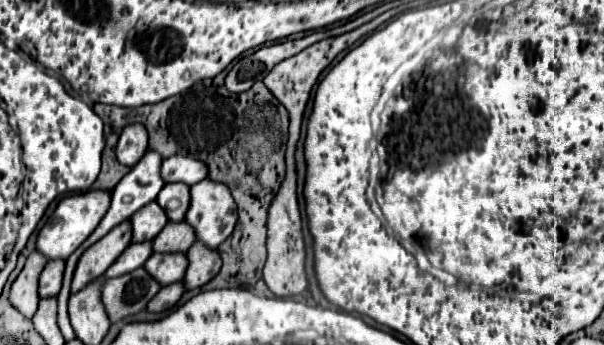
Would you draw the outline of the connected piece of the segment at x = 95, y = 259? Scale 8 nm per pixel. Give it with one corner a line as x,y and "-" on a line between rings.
126,220
82,254
72,278
72,294
80,292
92,280
98,280
110,268
110,264
114,264
114,260
124,252
128,244
130,244
130,222

